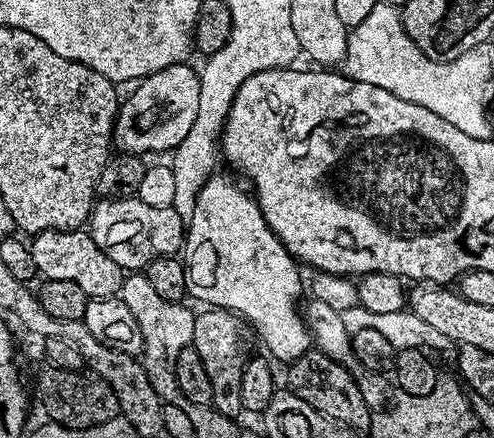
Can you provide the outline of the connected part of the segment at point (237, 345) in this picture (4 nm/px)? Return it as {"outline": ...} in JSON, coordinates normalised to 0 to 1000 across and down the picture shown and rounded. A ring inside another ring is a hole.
{"outline":[[[417,703],[411,705],[411,710],[411,717],[403,715],[393,728],[393,779],[389,788],[393,799],[405,813],[405,822],[413,822],[413,840],[421,849],[421,868],[429,868],[429,895],[433,897],[433,913],[429,925],[433,934],[443,936],[453,950],[480,957],[484,947],[492,943],[490,916],[486,913],[486,868],[494,858],[494,849],[498,847],[498,831],[502,824],[502,806],[498,808],[498,772],[494,765],[490,765],[490,744],[494,747],[494,735],[492,728],[484,724],[484,719],[464,708],[451,708],[447,703]]]}

